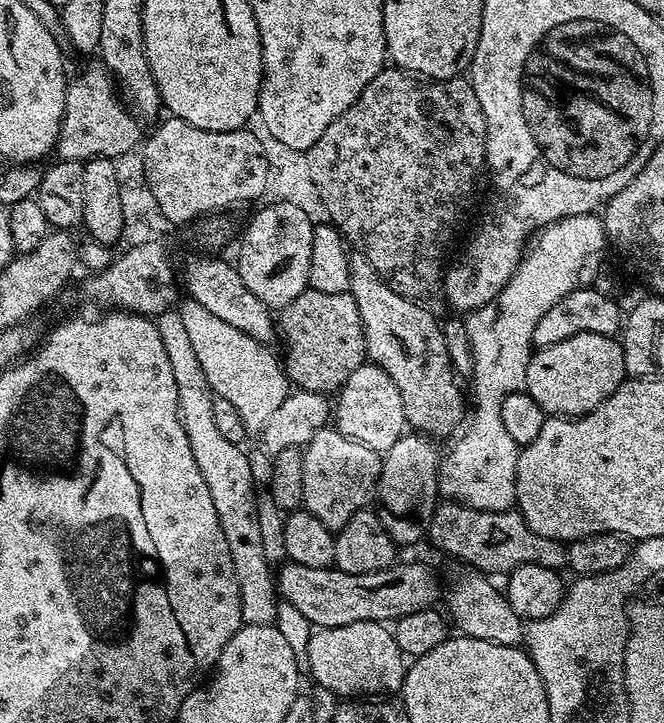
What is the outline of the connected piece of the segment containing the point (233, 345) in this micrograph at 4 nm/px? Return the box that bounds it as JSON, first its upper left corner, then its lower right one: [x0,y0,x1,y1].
[178,303,290,434]

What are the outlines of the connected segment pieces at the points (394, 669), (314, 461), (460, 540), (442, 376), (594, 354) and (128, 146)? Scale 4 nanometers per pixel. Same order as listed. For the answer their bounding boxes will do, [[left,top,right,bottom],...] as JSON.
[[304,620,407,698],[302,426,381,530],[426,503,568,574],[348,251,465,438],[524,332,624,416],[54,62,142,162]]

